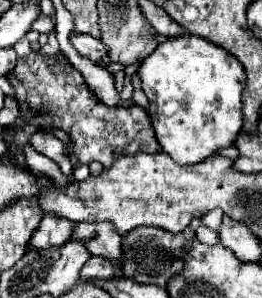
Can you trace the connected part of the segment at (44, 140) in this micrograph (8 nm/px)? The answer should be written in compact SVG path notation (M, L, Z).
M38 132L32 136L31 145L36 151L57 163L63 174L72 174L72 164L64 154L64 144L60 139L50 133Z

